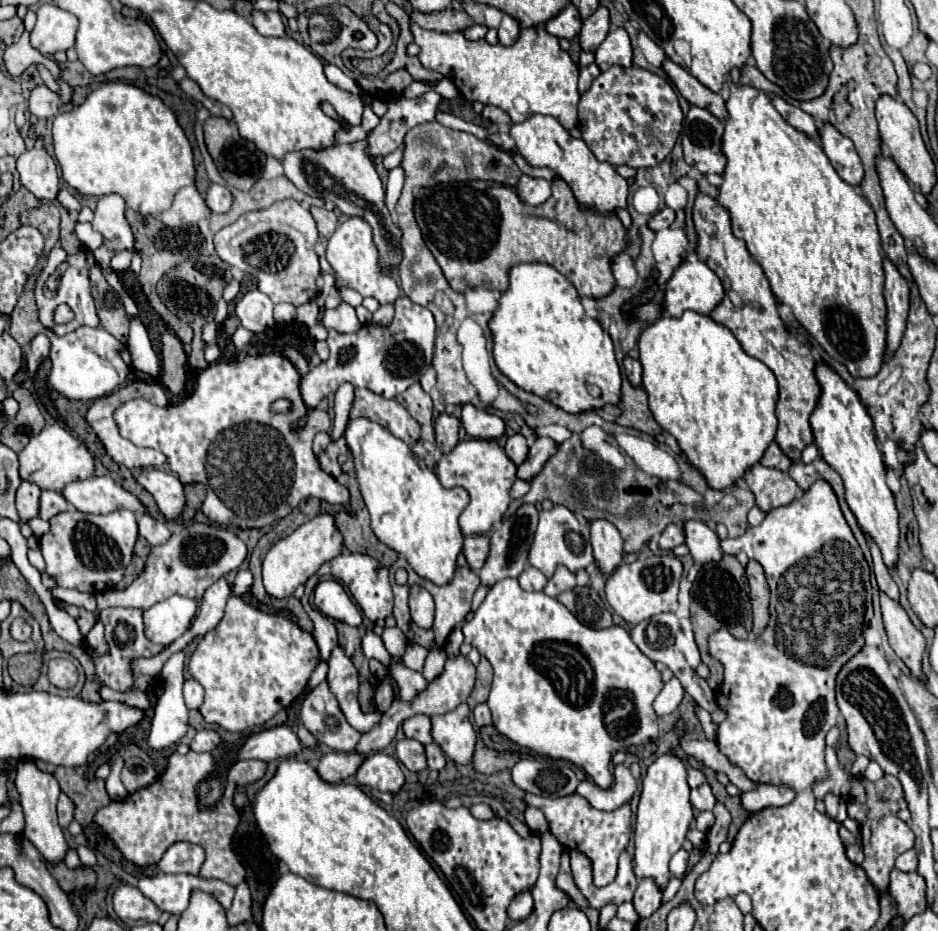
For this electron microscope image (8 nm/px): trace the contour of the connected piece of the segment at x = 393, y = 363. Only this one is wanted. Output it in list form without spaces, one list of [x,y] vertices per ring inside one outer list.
[[[402,296],[394,306],[396,316],[386,330],[382,330],[382,326],[376,324],[364,324],[354,334],[340,334],[328,330],[326,342],[330,346],[330,358],[312,368],[302,378],[300,386],[302,398],[310,410],[316,408],[322,402],[322,398],[334,394],[342,382],[368,388],[384,398],[394,398],[412,384],[412,380],[416,378],[412,374],[420,374],[430,366],[436,332],[434,316],[426,308],[410,302],[406,296]]]

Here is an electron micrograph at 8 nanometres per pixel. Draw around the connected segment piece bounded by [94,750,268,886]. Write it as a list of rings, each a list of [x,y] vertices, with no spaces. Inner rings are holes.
[[[192,750],[184,756],[174,752],[168,760],[168,768],[158,780],[154,780],[148,788],[128,794],[124,800],[116,800],[100,808],[94,822],[106,830],[106,834],[120,848],[122,856],[136,866],[158,864],[158,858],[164,854],[166,846],[174,844],[176,840],[188,840],[202,846],[206,852],[206,860],[200,870],[202,878],[218,878],[230,886],[236,886],[244,880],[246,870],[232,850],[232,836],[240,824],[238,810],[232,804],[234,786],[248,786],[260,780],[266,774],[266,766],[268,764],[262,760],[238,760],[228,770],[226,788],[220,802],[210,810],[201,810],[197,789],[200,780],[214,772],[214,760],[210,754],[196,754]]]

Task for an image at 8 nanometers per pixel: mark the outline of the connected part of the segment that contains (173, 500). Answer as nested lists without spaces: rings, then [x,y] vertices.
[[[142,468],[136,480],[154,496],[166,520],[176,520],[186,506],[184,486],[176,474],[158,468]]]

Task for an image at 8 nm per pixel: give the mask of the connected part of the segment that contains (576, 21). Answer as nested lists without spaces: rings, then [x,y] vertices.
[[[568,4],[556,18],[546,22],[546,30],[558,38],[574,38],[580,34],[582,28],[582,20],[580,14],[576,12],[574,4]]]

